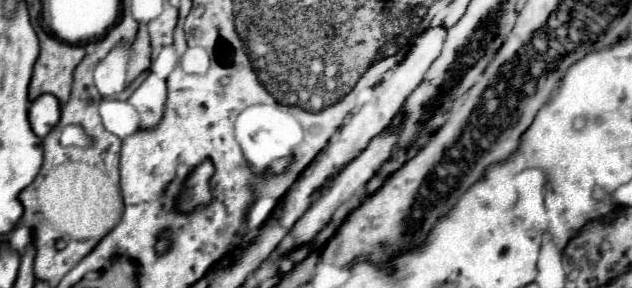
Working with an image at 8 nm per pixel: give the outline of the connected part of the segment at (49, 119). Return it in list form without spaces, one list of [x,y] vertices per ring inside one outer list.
[[[51,95],[37,97],[29,107],[29,123],[37,137],[45,137],[59,121],[59,101]]]

